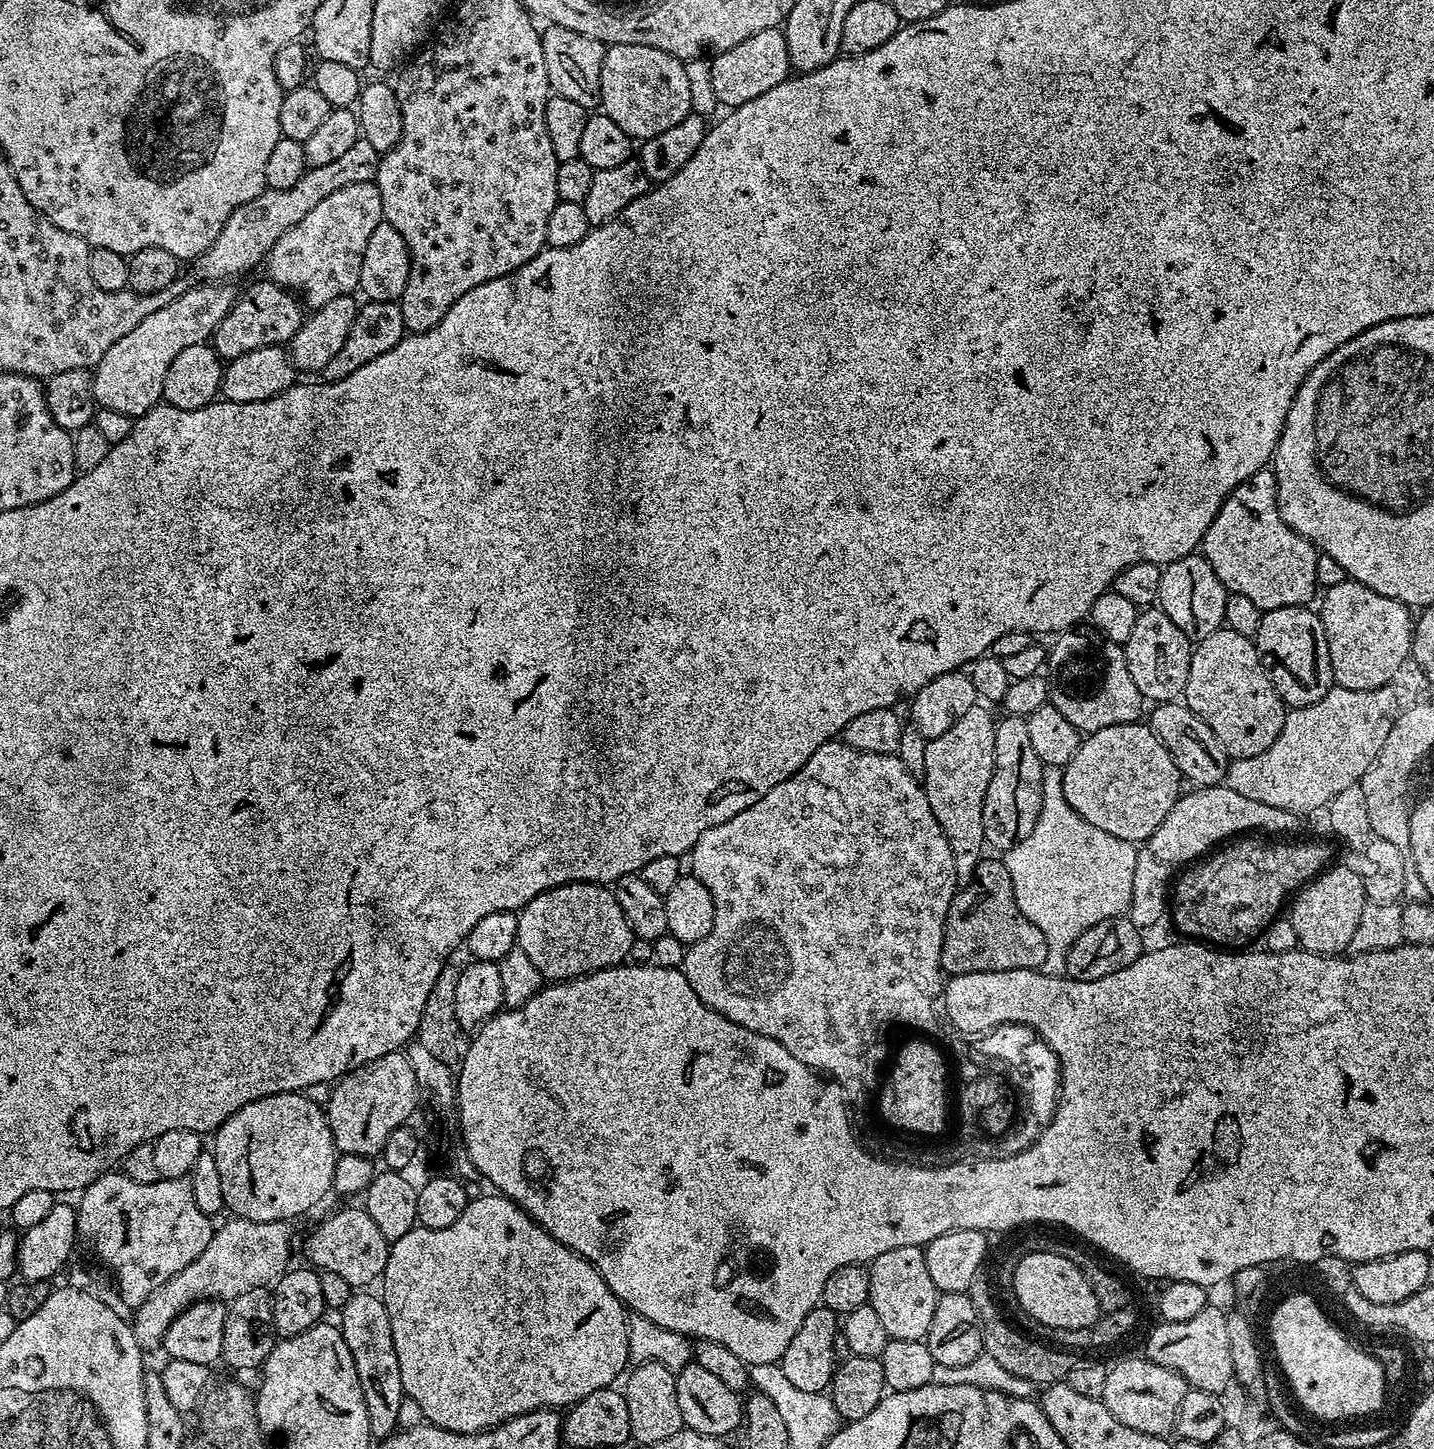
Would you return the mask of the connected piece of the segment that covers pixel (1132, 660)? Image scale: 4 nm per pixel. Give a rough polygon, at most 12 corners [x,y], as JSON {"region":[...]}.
{"region":[[1159,606],[1122,647],[1145,701],[1183,697],[1194,644]]}

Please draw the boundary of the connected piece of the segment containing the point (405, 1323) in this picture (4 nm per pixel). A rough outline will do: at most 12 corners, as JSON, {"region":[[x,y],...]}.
{"region":[[506,1196],[391,1241],[404,1395],[482,1432],[630,1364],[596,1265]]}

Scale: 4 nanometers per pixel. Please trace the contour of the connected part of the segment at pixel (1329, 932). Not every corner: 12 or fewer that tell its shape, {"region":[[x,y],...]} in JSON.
{"region":[[1329,867],[1291,901],[1300,948],[1343,953],[1366,903],[1364,879]]}

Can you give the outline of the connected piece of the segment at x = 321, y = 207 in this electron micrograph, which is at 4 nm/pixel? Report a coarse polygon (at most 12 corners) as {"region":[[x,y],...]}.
{"region":[[375,183],[322,198],[274,242],[267,279],[312,310],[360,286]]}

